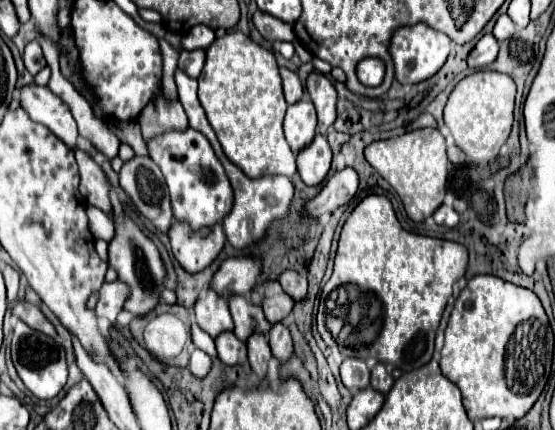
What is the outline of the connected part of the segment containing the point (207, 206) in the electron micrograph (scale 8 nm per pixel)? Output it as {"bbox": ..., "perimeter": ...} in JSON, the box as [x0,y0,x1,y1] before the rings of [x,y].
{"bbox":[148,129,234,231],"perimeter":[[[186,129],[186,133],[166,133],[166,137],[156,137],[150,141],[148,151],[166,177],[174,221],[188,223],[192,231],[222,223],[232,209],[234,193],[220,159],[202,133],[194,129]]]}

